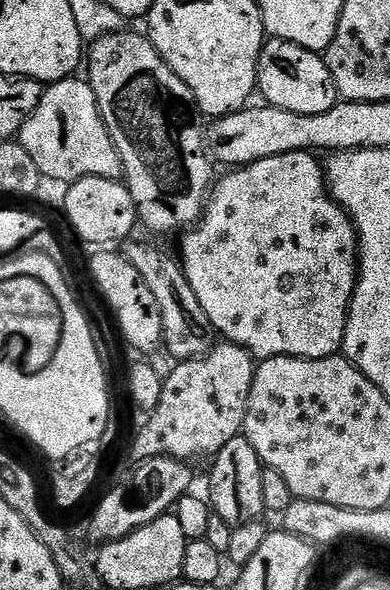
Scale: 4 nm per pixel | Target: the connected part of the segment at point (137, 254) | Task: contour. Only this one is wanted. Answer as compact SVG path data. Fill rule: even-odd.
M149 242L124 243L125 259L132 264L135 272L139 272L141 279L151 288L151 296L159 304L159 312L163 316L163 346L169 349L169 354L177 362L189 362L192 358L201 358L215 345L215 331L211 320L207 320L207 312L199 305L195 292L191 292L191 284L187 280L185 271L176 257L164 254L157 246Z

